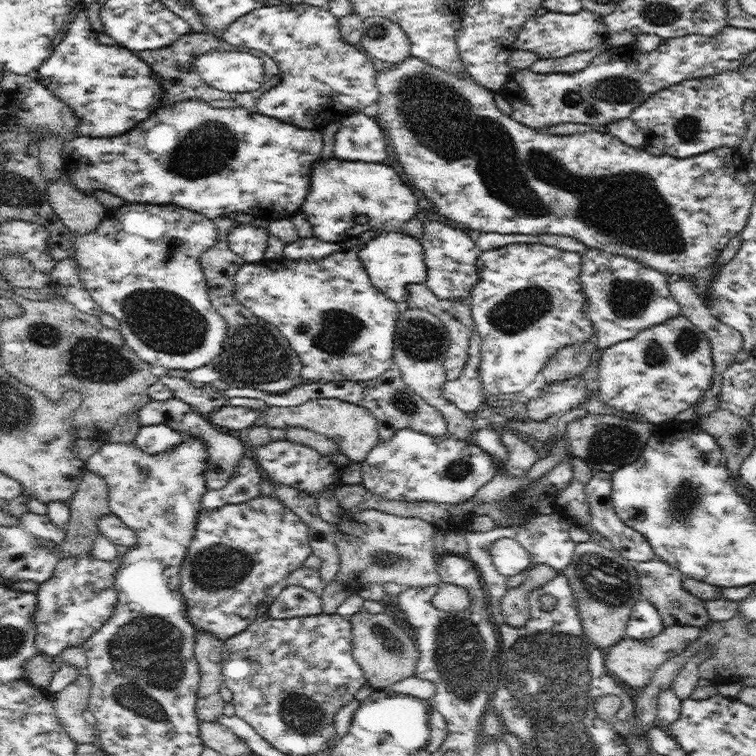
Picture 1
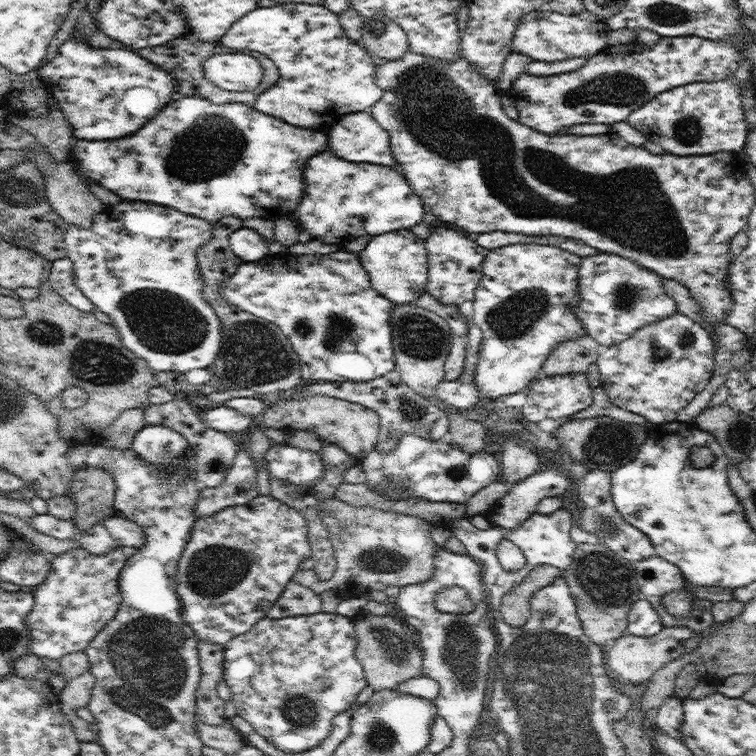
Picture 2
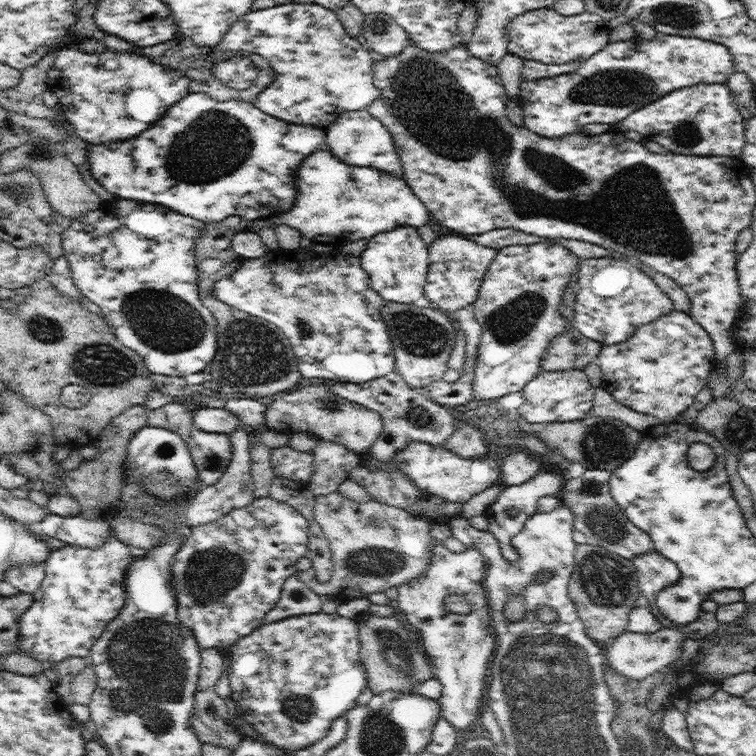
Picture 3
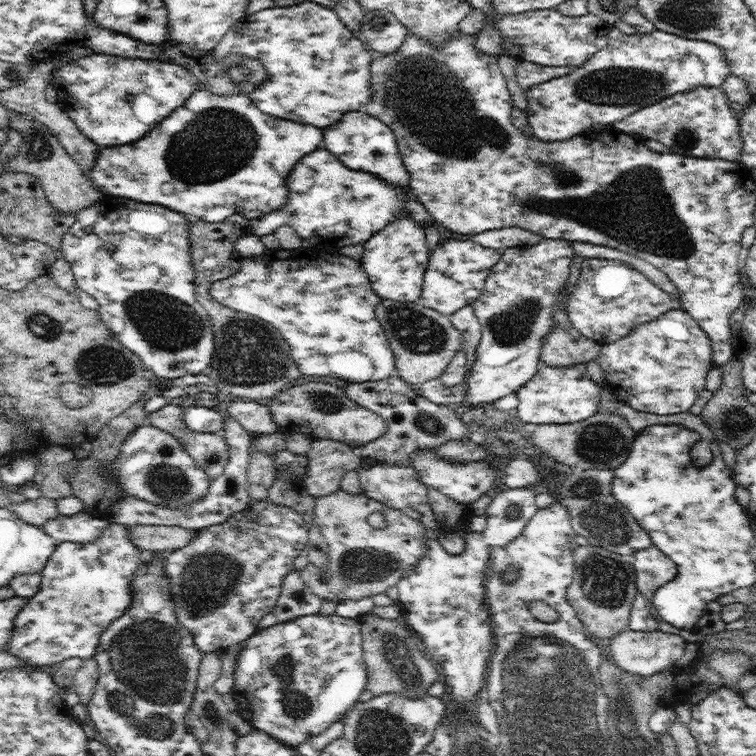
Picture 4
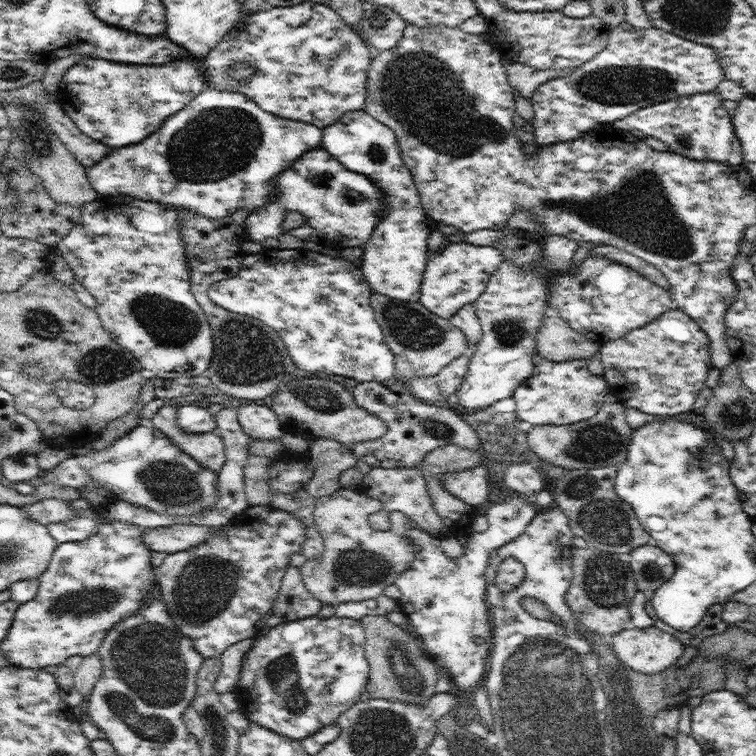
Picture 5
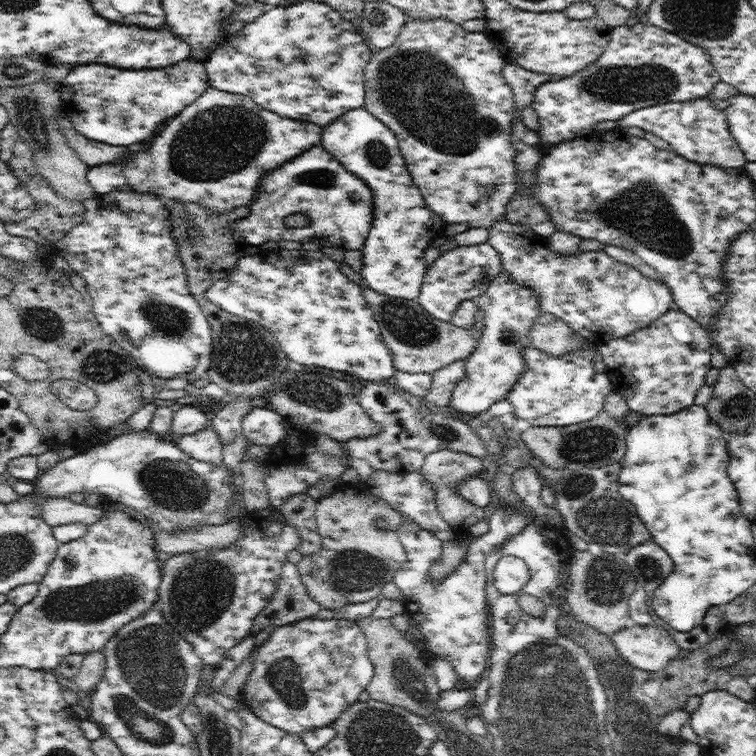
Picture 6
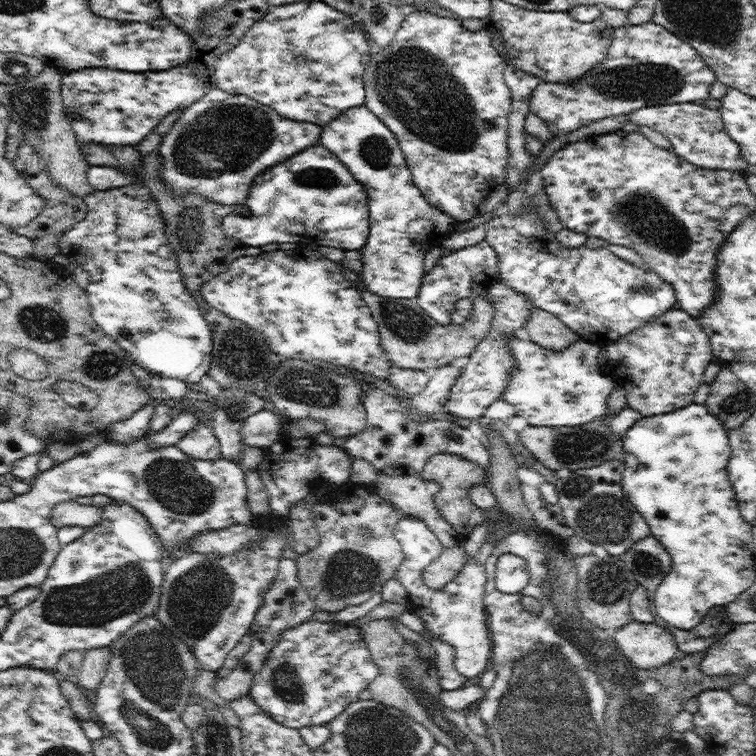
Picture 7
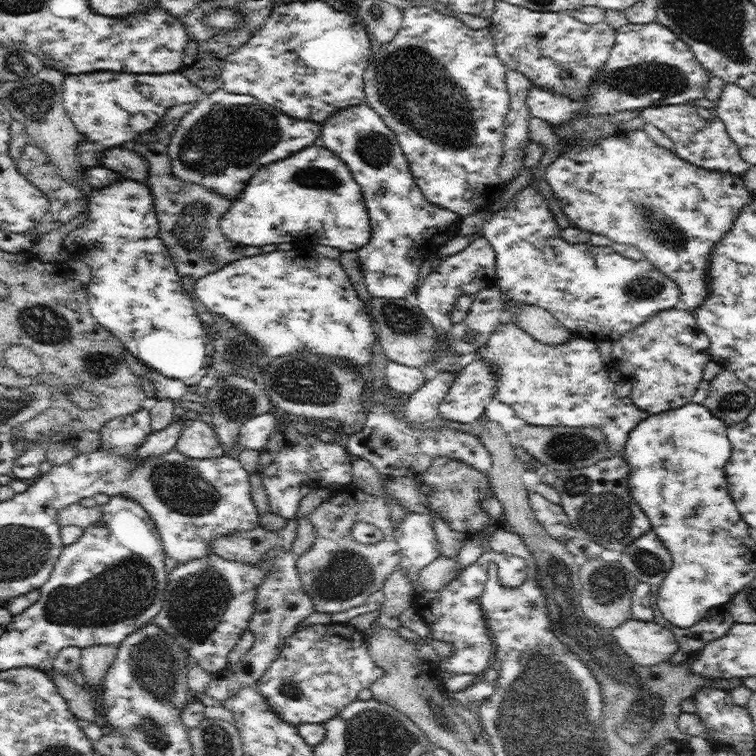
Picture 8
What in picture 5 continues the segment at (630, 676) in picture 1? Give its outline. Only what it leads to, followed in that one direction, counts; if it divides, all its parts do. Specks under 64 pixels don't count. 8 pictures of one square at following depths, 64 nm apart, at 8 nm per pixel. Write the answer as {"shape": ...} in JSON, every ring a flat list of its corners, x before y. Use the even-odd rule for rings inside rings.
{"shape":[[654,625,648,628,629,626,613,634,609,641,624,665,646,674,660,673,661,670,671,667,677,662,685,649,679,638,658,629]]}

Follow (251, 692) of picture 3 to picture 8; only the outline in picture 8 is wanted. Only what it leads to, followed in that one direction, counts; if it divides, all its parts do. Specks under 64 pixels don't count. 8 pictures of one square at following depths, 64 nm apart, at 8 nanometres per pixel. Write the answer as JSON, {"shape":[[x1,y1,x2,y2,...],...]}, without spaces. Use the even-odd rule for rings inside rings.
{"shape":[[330,622,291,634,277,659,256,684,278,718,297,728,336,718,346,705,358,700,360,690,370,688,381,675,381,668,370,656,365,633,348,623]]}

